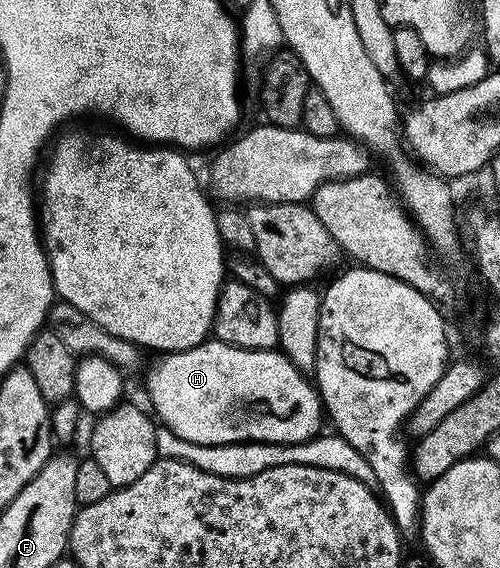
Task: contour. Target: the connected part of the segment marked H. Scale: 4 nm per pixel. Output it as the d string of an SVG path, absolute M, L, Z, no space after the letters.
M207 339L183 353L167 353L157 359L158 365L152 366L146 377L153 416L188 443L241 445L243 441L259 441L265 445L295 445L319 436L322 421L324 425L324 406L317 388L281 351L237 349L235 345Z

